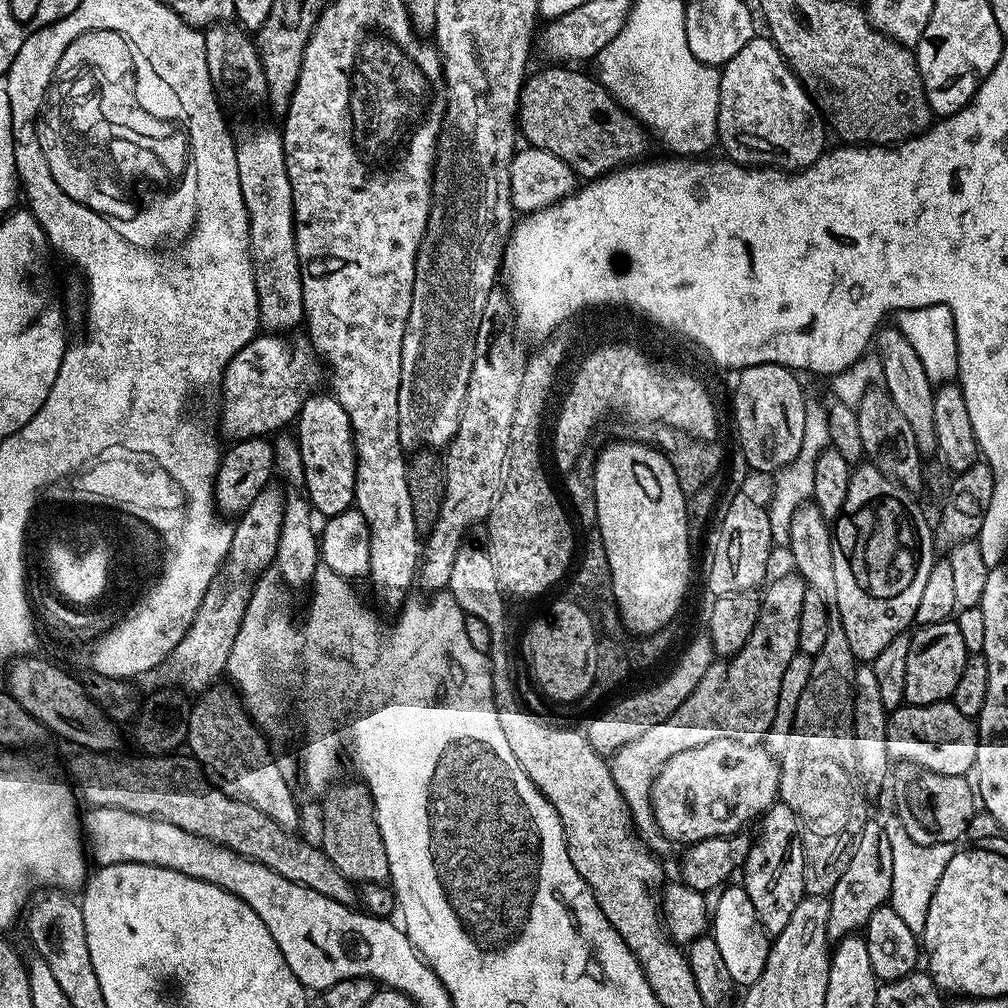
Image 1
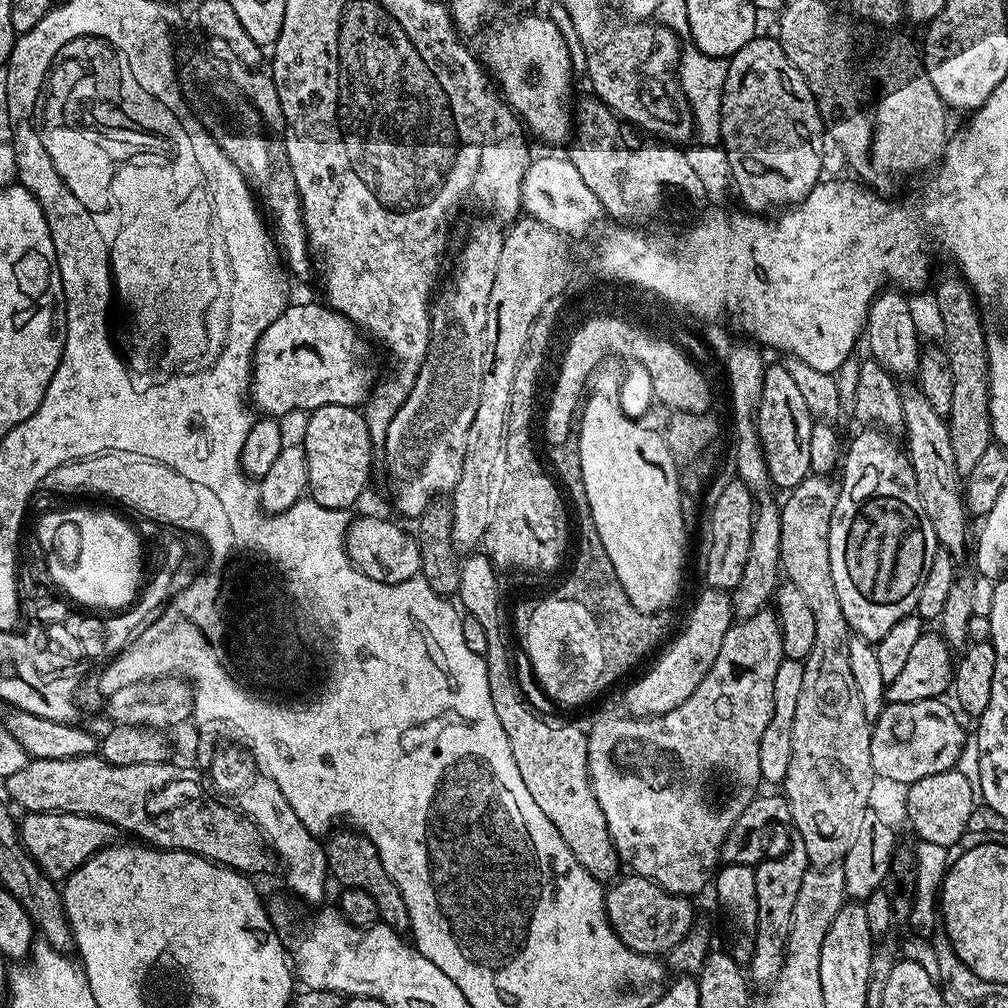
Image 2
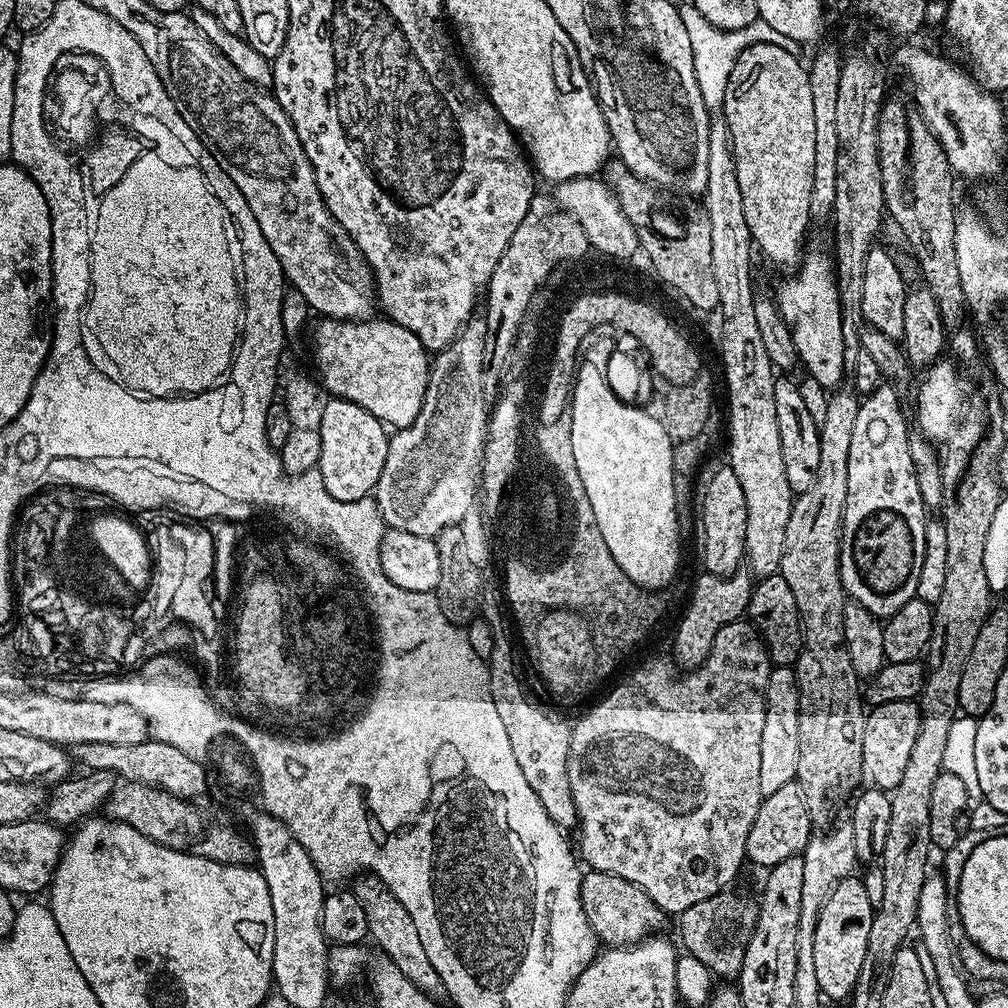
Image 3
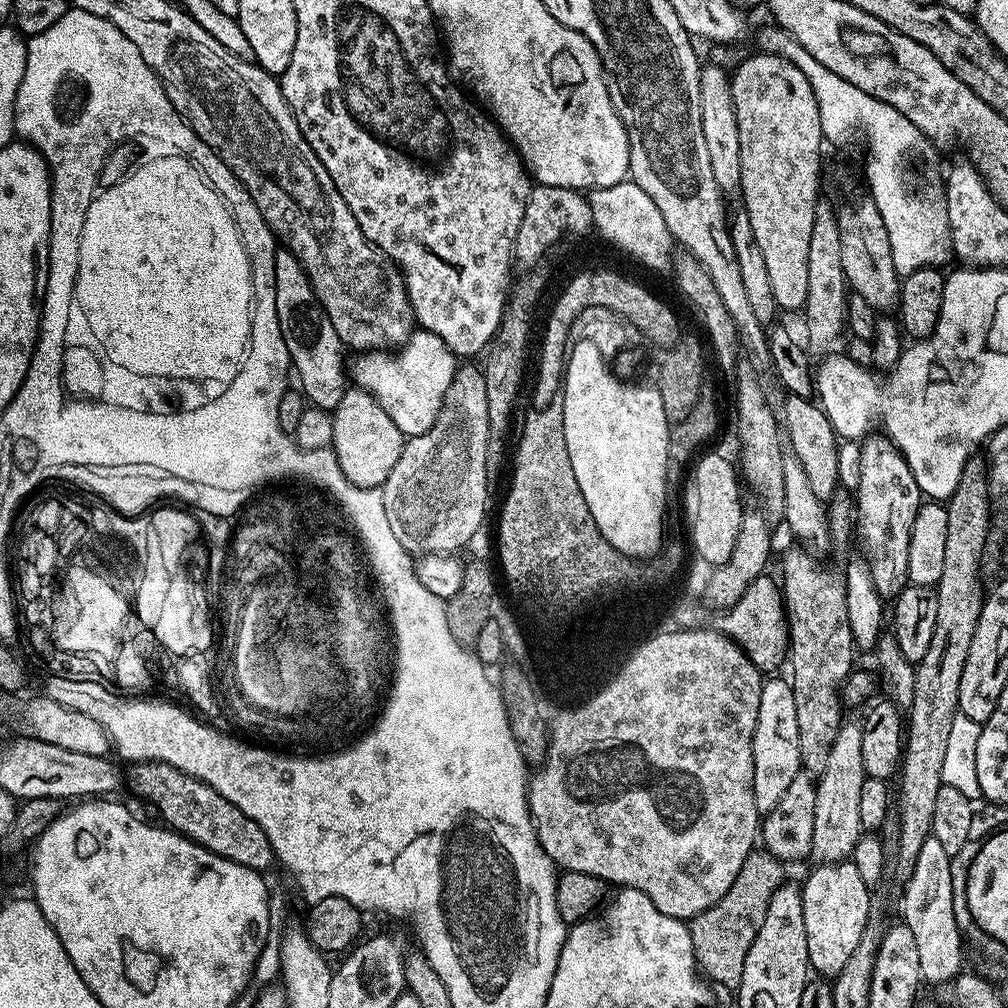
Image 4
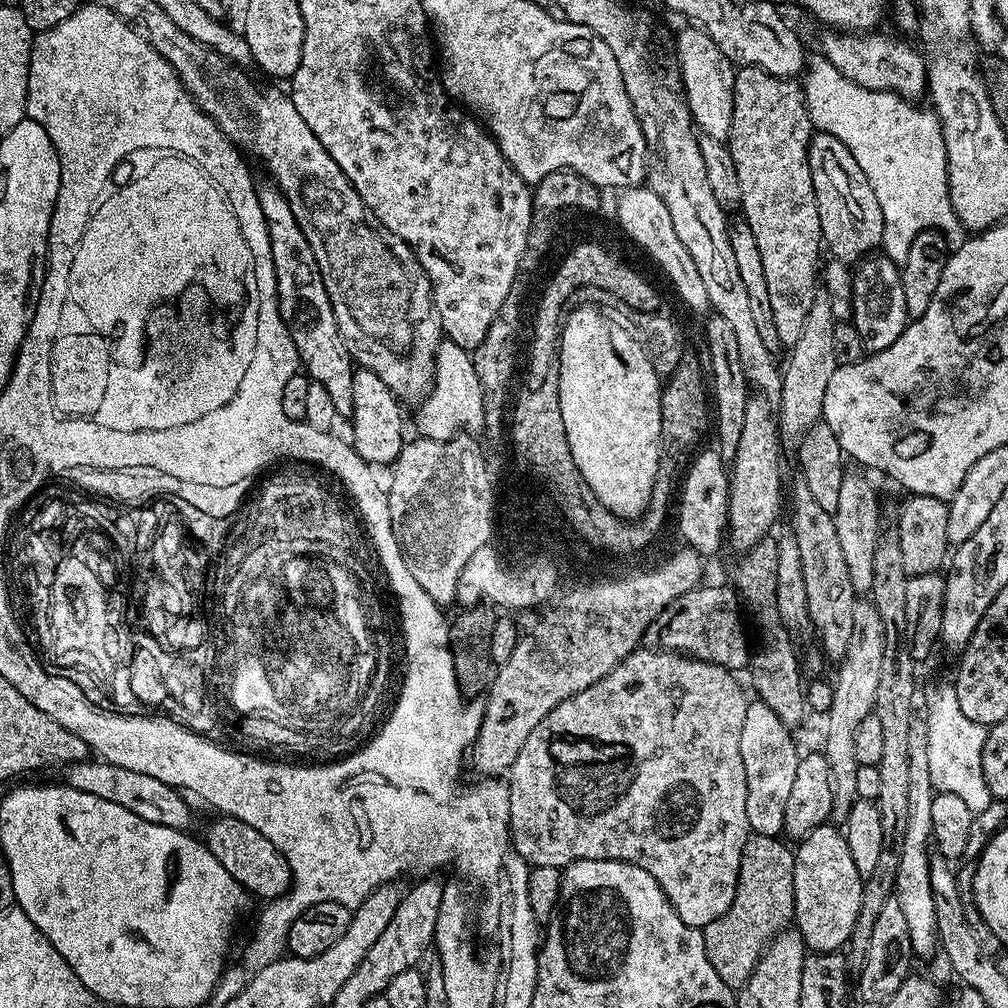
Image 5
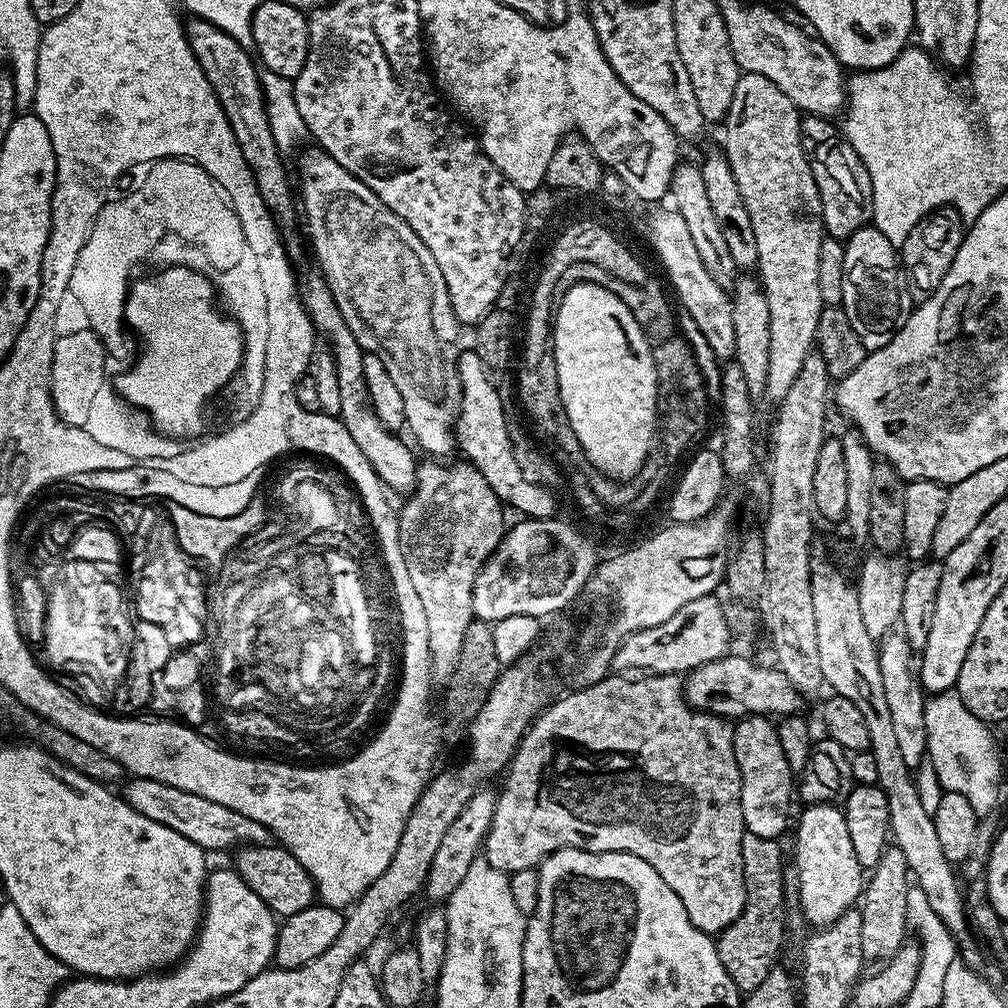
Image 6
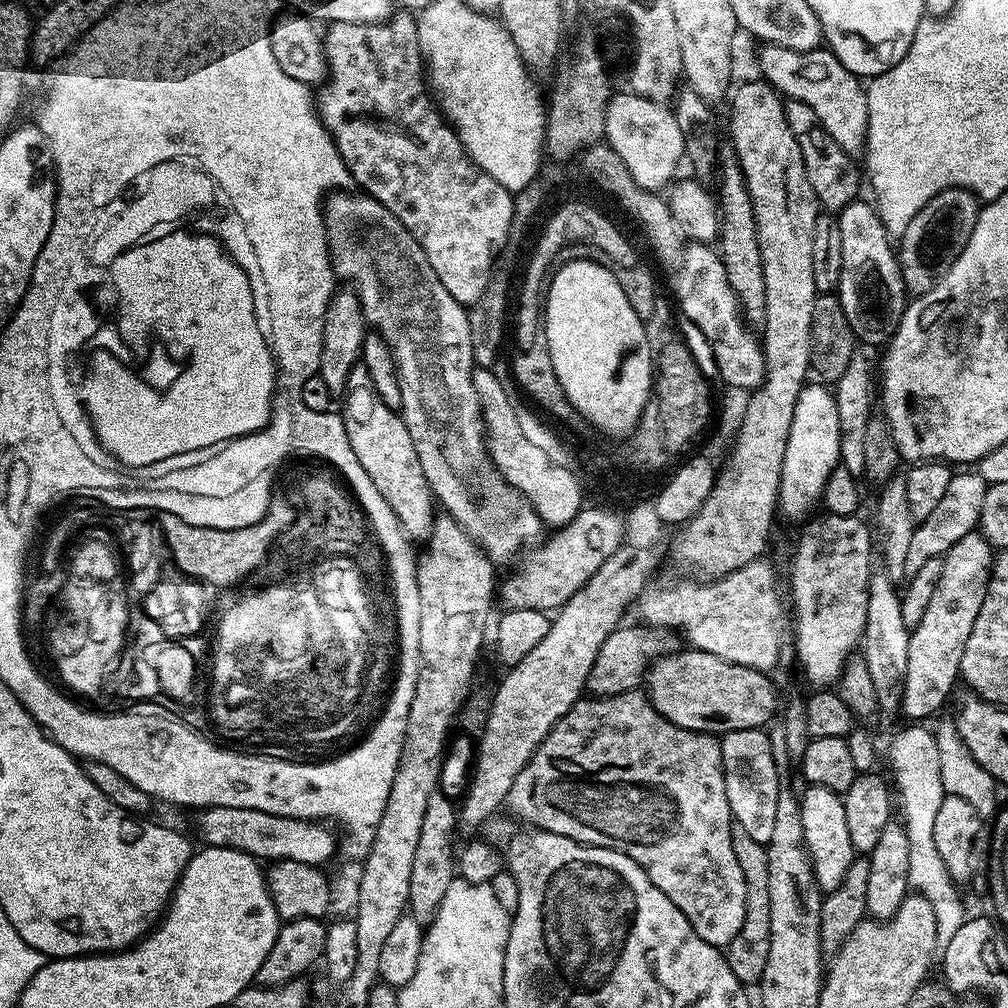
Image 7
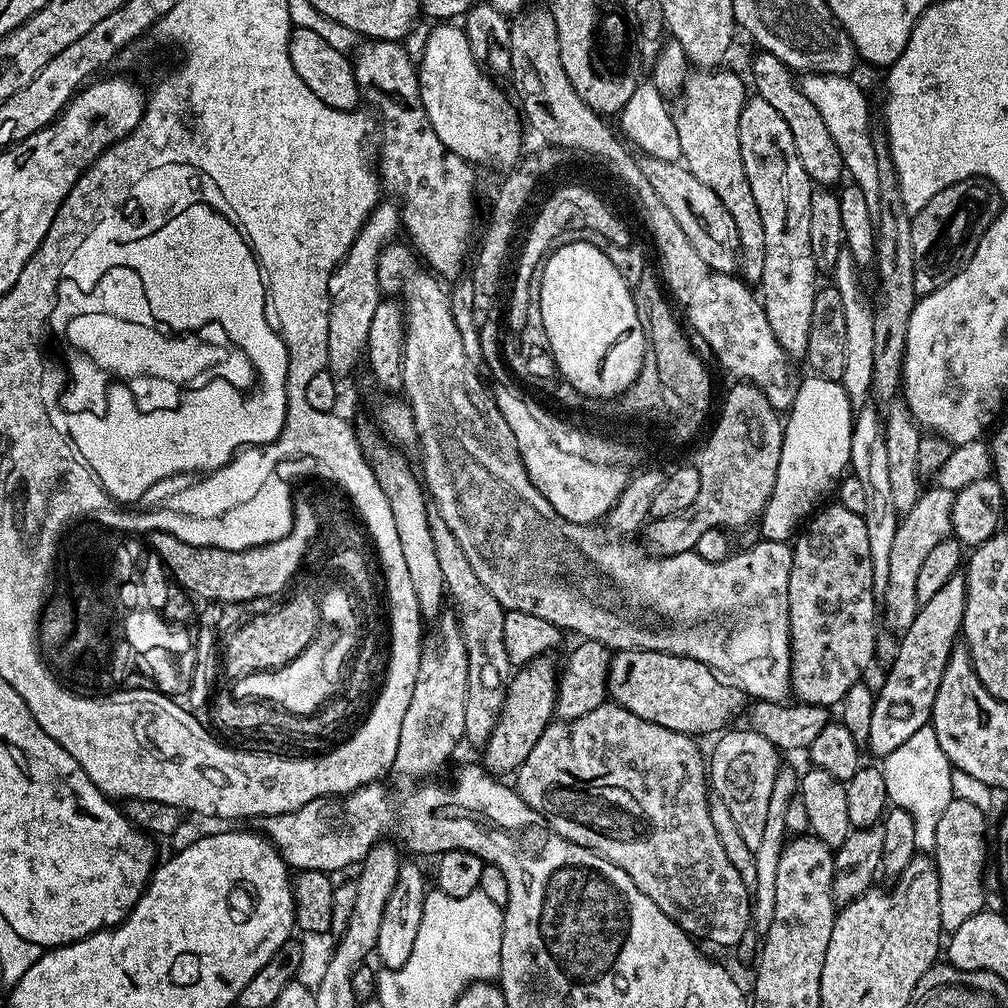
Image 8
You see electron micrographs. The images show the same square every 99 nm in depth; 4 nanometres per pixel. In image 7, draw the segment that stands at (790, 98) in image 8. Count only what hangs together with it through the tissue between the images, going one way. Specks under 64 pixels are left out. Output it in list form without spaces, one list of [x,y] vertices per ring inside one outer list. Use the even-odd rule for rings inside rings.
[[[785,99],[784,113],[786,122],[802,150],[806,178],[810,178],[810,186],[814,190],[816,199],[820,202],[821,209],[832,214],[839,213],[841,208],[861,195],[860,176],[862,180],[862,172],[861,169],[860,172],[856,169],[857,161],[844,152],[842,146],[838,146],[838,142],[834,142],[834,138],[830,138],[826,129],[816,126],[820,122],[818,114],[814,114],[814,110],[810,110],[810,106],[806,106],[806,102]]]

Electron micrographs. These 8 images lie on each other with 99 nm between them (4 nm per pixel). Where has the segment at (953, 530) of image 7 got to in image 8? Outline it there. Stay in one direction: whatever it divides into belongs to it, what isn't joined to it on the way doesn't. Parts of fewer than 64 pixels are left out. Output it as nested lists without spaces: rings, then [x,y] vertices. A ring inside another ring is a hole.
[[[939,486],[921,491],[918,502],[909,512],[903,513],[902,519],[897,523],[894,534],[894,547],[890,550],[890,578],[886,582],[886,590],[882,594],[882,620],[889,624],[891,631],[896,634],[907,632],[910,622],[914,622],[917,610],[921,604],[918,602],[918,570],[922,567],[924,559],[930,555],[930,550],[938,546],[938,542],[952,536],[952,498],[954,492]]]

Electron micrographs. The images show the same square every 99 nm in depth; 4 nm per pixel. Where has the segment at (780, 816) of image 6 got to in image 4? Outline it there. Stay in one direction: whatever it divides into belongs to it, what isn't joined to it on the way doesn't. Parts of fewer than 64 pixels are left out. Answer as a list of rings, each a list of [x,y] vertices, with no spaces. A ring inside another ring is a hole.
[[[768,678],[761,683],[758,722],[754,726],[754,806],[762,814],[778,806],[778,798],[786,794],[790,782],[802,770],[798,706],[794,706],[794,690],[787,679]]]

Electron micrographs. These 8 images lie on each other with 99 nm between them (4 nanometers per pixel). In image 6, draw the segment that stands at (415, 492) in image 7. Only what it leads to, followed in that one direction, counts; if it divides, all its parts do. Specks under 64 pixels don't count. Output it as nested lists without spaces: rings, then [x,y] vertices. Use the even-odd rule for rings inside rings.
[[[313,270],[313,272],[304,273],[301,271],[298,276],[298,291],[310,322],[323,339],[324,336],[328,339],[327,347],[334,358],[334,366],[338,366],[338,391],[342,397],[339,420],[344,423],[346,430],[350,430],[350,438],[354,438],[354,442],[358,442],[358,450],[362,450],[362,454],[366,454],[370,466],[374,466],[385,489],[391,490],[393,493],[395,493],[394,491],[401,492],[401,494],[411,492],[416,484],[417,453],[415,451],[412,453],[396,437],[399,435],[395,431],[382,426],[375,410],[372,409],[372,403],[366,390],[366,374],[362,370],[364,348],[358,346],[358,338],[354,338],[350,326],[346,326],[346,322],[342,318],[342,310],[338,310],[338,302],[334,302],[334,294],[330,294],[328,281],[319,271]]]

